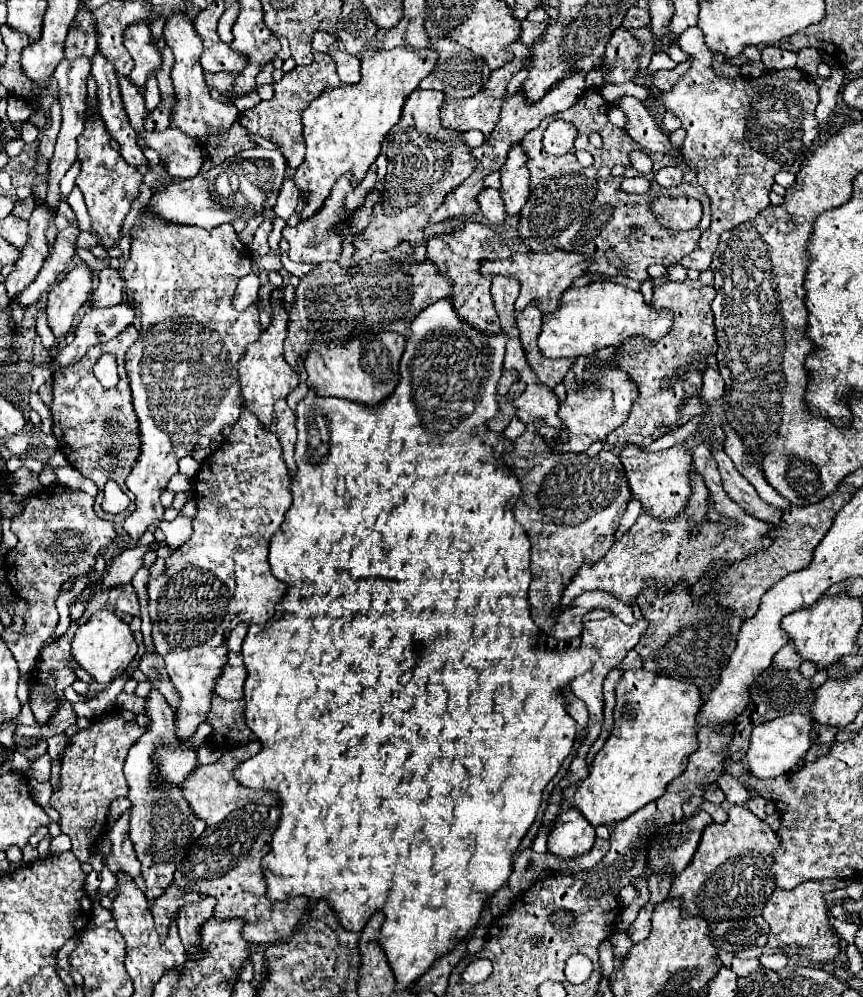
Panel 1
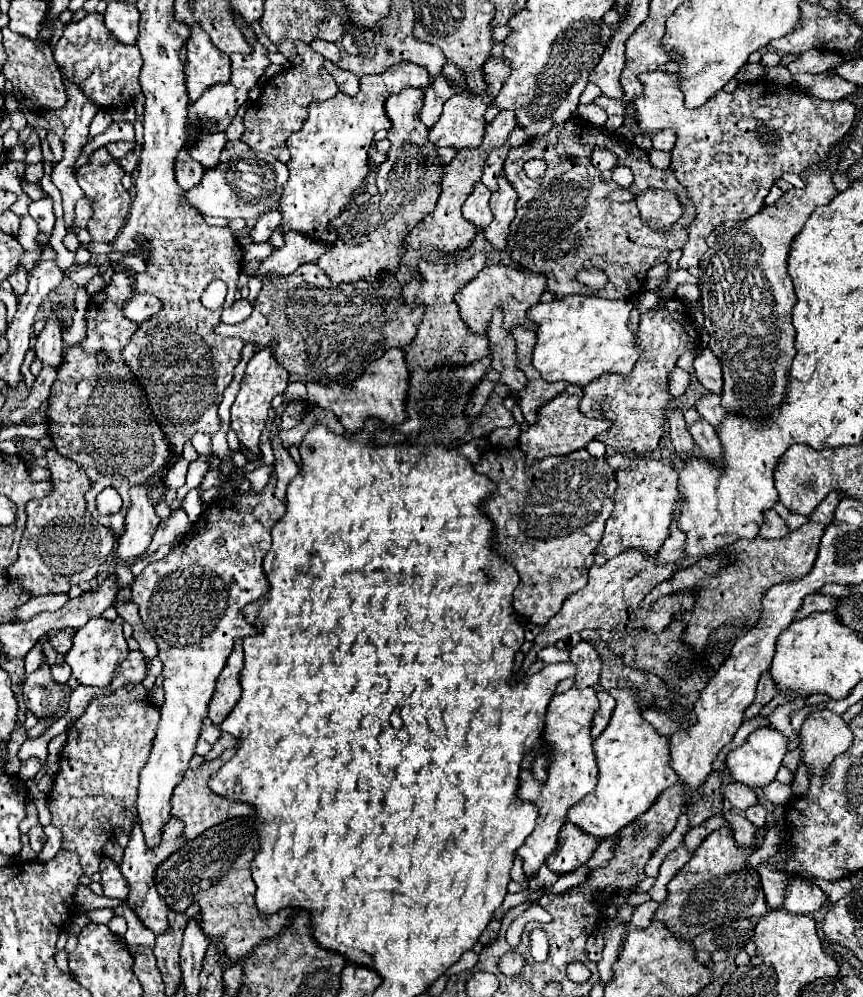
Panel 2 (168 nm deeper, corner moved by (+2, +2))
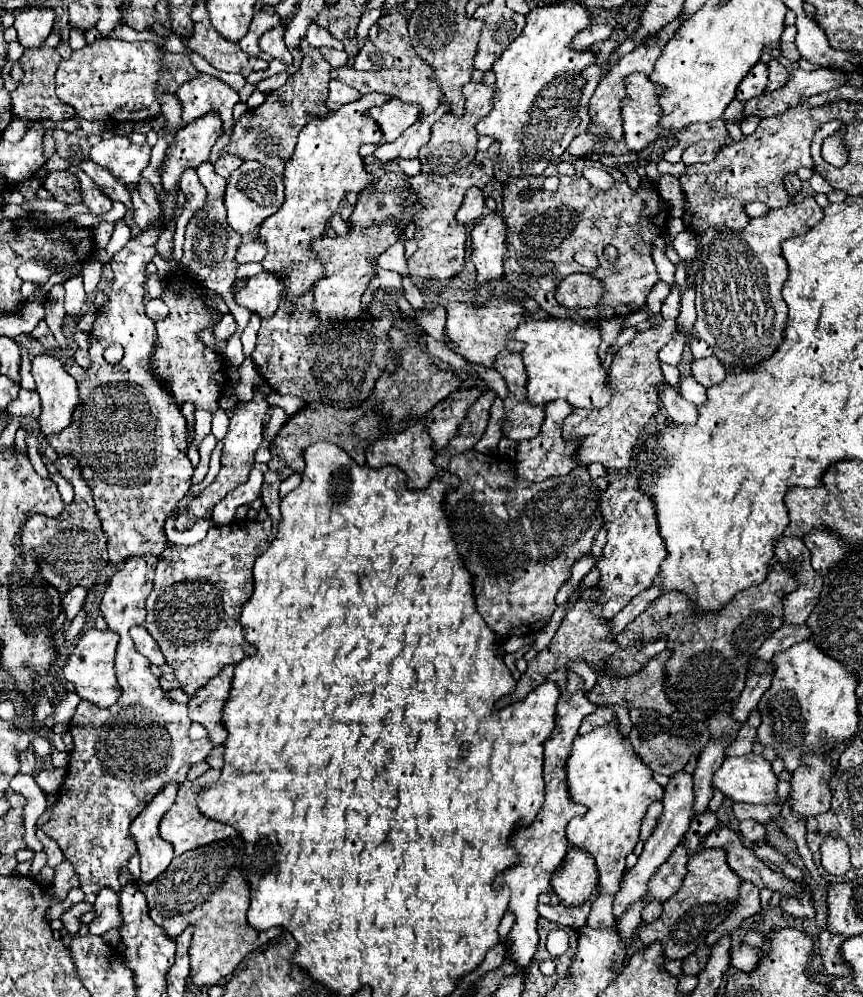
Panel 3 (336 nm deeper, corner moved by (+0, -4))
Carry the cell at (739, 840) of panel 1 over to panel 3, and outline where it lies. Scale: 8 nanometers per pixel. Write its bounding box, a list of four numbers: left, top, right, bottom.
[639,848,741,960]

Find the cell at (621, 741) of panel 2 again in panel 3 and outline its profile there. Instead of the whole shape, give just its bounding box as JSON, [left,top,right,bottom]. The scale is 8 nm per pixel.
[567,726,663,924]

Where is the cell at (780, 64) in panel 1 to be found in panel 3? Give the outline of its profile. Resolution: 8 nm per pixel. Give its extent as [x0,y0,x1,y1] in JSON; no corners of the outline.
[735,62,769,102]

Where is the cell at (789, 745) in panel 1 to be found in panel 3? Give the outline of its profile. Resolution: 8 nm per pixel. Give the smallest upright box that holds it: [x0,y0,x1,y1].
[713,754,779,802]

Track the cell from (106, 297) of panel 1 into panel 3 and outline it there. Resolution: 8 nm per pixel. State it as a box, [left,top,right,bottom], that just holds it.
[47,112,221,564]

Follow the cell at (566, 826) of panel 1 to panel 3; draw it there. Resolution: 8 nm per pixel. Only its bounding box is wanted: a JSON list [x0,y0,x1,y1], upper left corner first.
[551,848,599,908]

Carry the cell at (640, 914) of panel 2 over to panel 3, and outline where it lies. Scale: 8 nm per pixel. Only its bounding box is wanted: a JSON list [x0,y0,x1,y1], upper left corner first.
[641,900,663,922]

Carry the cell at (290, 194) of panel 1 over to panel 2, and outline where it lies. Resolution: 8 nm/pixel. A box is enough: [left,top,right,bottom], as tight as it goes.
[251,208,281,242]

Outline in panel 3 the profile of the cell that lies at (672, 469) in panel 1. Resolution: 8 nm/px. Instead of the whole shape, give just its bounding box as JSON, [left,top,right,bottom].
[593,474,667,620]

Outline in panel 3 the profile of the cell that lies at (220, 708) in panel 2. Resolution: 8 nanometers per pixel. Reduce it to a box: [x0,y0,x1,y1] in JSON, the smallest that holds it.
[187,666,233,746]

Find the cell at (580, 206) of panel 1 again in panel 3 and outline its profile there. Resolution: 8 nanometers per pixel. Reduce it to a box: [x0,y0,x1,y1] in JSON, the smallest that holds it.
[503,158,667,320]

